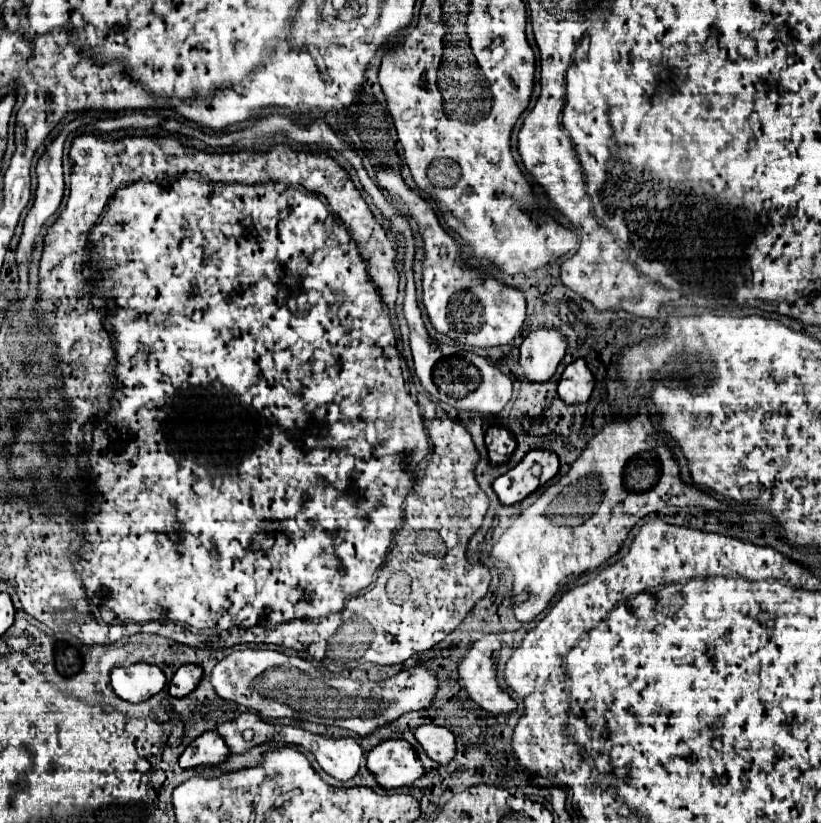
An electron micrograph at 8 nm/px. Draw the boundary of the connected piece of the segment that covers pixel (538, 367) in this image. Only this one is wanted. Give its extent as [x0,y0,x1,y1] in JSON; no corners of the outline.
[521,329,567,383]

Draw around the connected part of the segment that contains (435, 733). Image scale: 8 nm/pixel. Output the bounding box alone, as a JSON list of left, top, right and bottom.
[415,725,455,765]

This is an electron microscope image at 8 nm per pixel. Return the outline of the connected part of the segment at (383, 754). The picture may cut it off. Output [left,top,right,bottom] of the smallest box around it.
[367,739,425,789]

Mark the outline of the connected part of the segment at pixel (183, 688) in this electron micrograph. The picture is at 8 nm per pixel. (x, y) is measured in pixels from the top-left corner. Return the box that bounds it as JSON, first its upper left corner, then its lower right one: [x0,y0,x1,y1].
[169,665,203,697]

